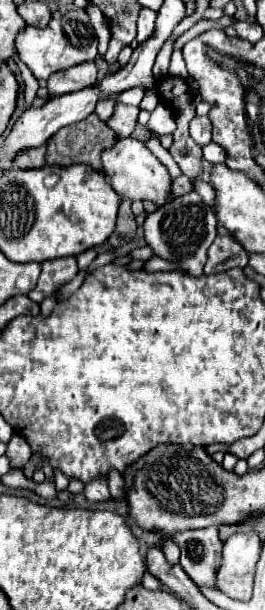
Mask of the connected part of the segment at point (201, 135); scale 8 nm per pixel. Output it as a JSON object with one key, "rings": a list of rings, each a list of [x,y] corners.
{"rings":[[[196,116],[190,122],[190,136],[200,146],[210,144],[210,140],[212,140],[212,124],[210,124],[210,118],[208,116]]]}

